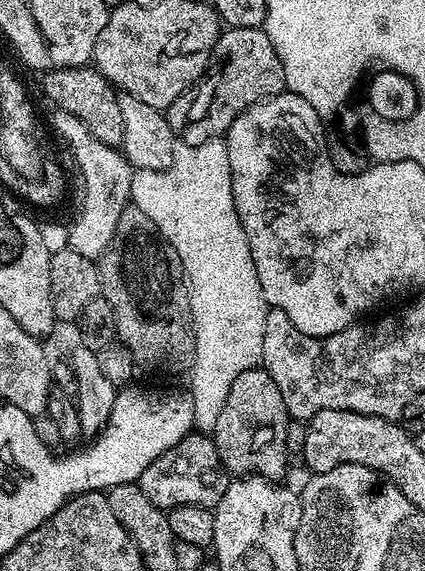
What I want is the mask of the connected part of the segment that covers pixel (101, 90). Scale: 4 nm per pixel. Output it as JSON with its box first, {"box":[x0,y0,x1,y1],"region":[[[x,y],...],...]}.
{"box":[43,65,122,147],"region":[[[91,65],[71,66],[70,68],[62,68],[61,70],[50,70],[43,75],[44,78],[44,94],[53,103],[55,109],[65,110],[74,116],[78,116],[78,120],[82,120],[82,124],[86,124],[86,128],[95,138],[102,140],[102,144],[110,144],[119,147],[122,143],[122,110],[120,108],[120,94],[112,83],[107,82],[100,74],[100,71]]]}

